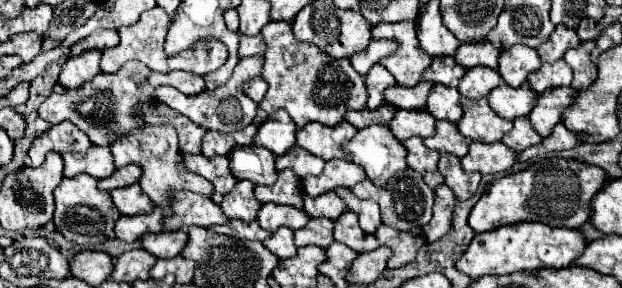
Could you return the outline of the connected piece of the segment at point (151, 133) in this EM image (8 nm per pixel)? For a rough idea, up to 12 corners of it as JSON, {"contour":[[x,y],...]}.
{"contour":[[145,125],[111,145],[115,167],[143,169],[157,207],[169,191],[211,197],[213,185],[183,167],[177,131]]}

